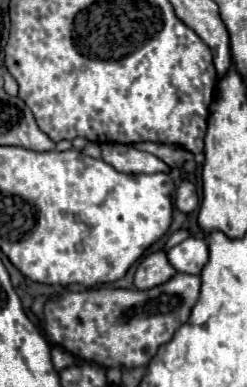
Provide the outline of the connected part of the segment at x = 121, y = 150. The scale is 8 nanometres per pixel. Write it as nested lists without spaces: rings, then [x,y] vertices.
[[[108,143],[102,145],[102,161],[122,173],[168,173],[170,167],[152,153],[136,151],[128,145]]]

